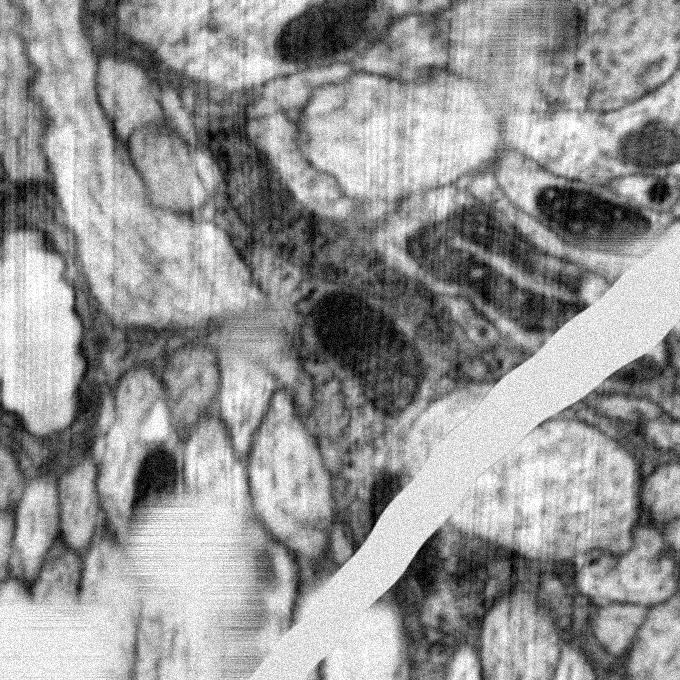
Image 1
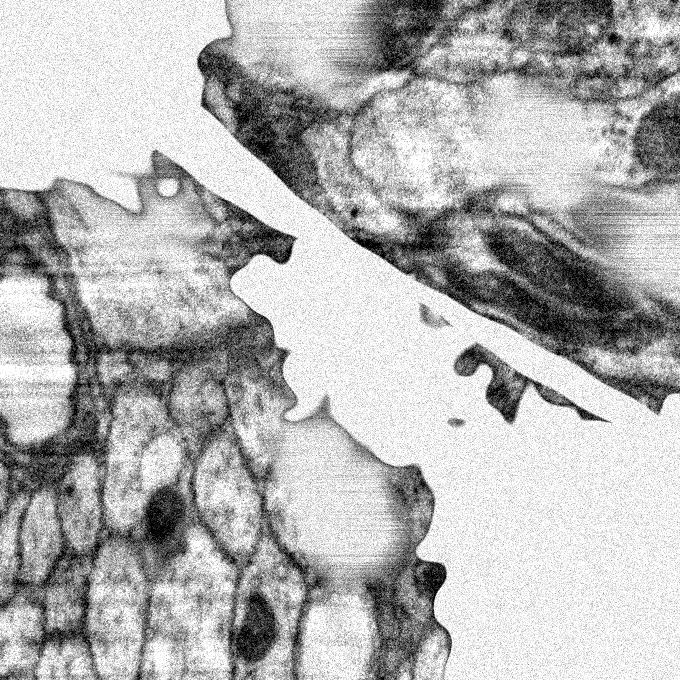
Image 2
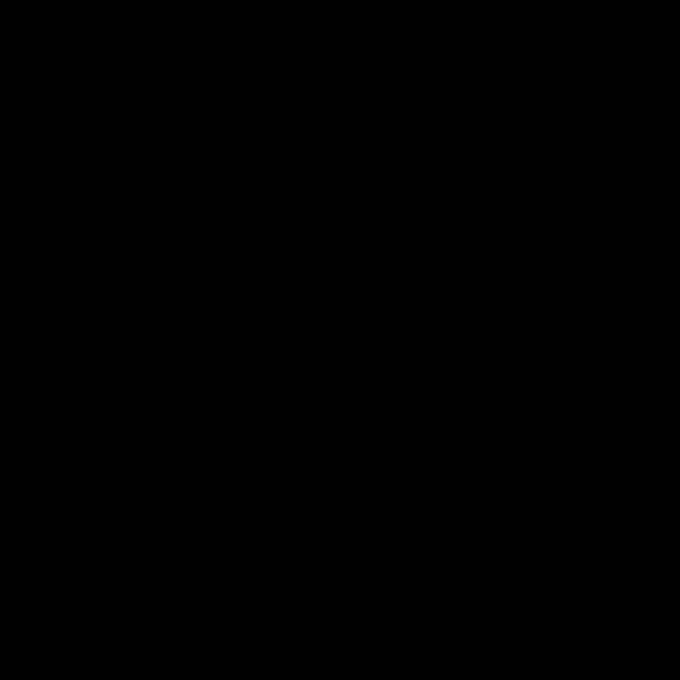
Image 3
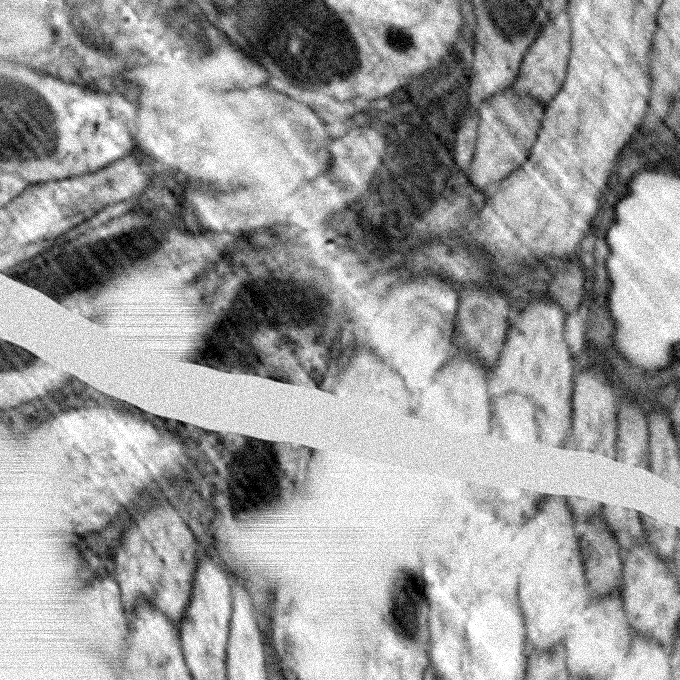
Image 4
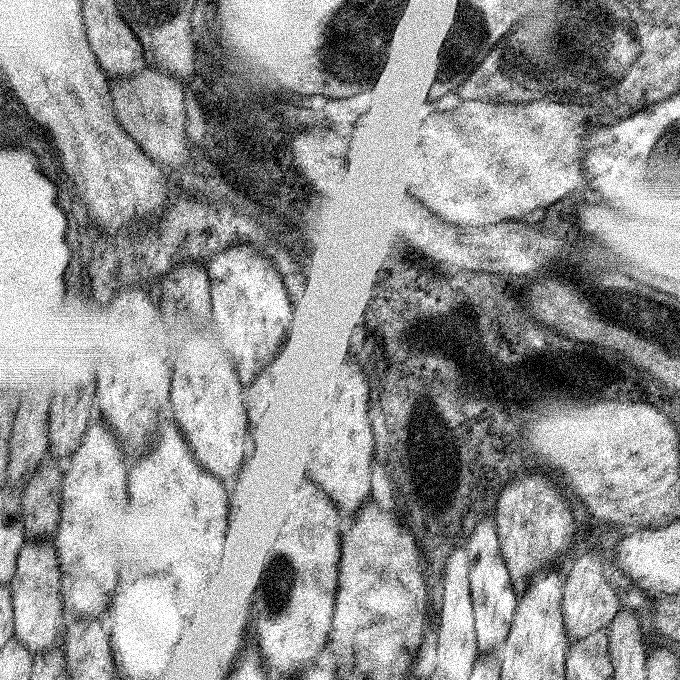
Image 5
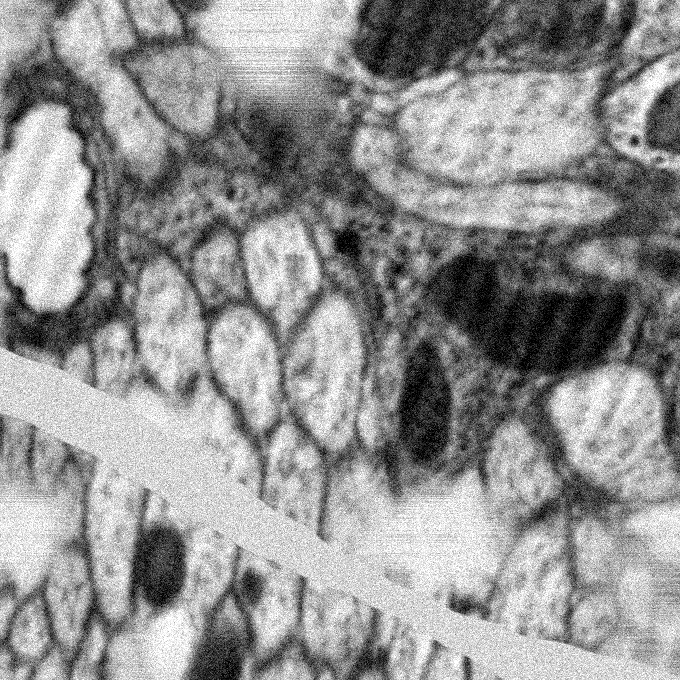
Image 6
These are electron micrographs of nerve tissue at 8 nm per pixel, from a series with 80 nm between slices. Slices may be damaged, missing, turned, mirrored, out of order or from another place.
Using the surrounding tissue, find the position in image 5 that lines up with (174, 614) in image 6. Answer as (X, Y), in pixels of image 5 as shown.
(154, 589)

